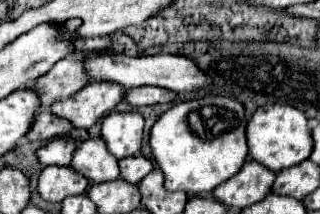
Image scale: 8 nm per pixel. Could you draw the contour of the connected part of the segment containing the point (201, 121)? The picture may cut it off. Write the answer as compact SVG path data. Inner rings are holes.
M206 95L202 99L176 103L150 129L152 161L164 173L164 189L200 195L210 193L216 185L230 179L240 171L248 155L244 129L244 107L230 97Z

